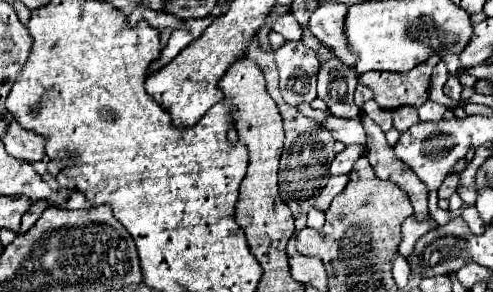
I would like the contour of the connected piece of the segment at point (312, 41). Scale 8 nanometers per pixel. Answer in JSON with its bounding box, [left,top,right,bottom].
[302,26,324,52]

